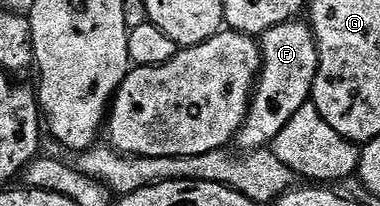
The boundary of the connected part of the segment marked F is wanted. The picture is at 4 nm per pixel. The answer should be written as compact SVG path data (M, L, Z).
M291 21L281 23L272 29L268 29L260 37L260 50L262 52L262 69L258 72L254 94L250 101L250 111L246 115L242 128L236 136L236 143L239 143L243 152L266 149L273 144L274 138L296 117L296 113L311 102L316 73L318 72L318 42L314 40L314 30L310 28L309 22Z

